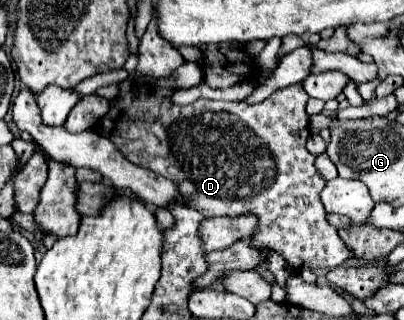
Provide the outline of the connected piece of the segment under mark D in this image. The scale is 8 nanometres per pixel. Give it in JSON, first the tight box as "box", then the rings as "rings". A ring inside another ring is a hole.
{"box":[97,85,351,269],"rings":[[[289,85],[277,89],[269,99],[257,105],[247,105],[243,101],[209,101],[199,99],[187,107],[173,105],[169,101],[169,89],[133,89],[129,95],[111,105],[109,113],[99,121],[97,133],[109,137],[125,157],[165,179],[177,183],[179,193],[185,197],[187,205],[201,211],[205,217],[221,215],[243,215],[253,213],[261,219],[261,233],[257,233],[257,243],[277,251],[293,269],[333,269],[347,259],[351,251],[341,241],[337,227],[329,225],[325,207],[319,199],[325,179],[315,167],[315,155],[305,147],[309,139],[309,115],[305,111],[309,95],[303,85]]]}

